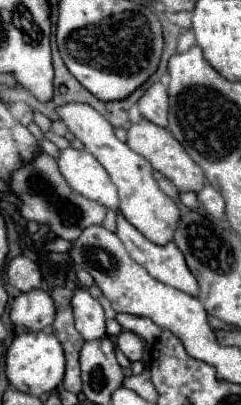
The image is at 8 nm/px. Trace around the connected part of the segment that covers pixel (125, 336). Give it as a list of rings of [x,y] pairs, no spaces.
[[[120,332],[120,336],[116,338],[116,344],[118,348],[124,352],[124,356],[134,362],[134,360],[140,360],[142,358],[142,350],[144,350],[144,344],[142,344],[142,338],[134,332]]]

